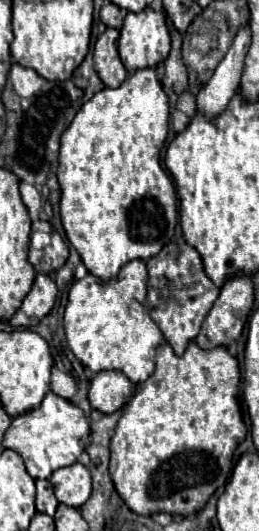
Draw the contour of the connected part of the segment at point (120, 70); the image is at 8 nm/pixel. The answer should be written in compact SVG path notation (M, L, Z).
M106 29L94 47L94 69L106 87L120 87L126 79L126 69L118 55L118 29Z

